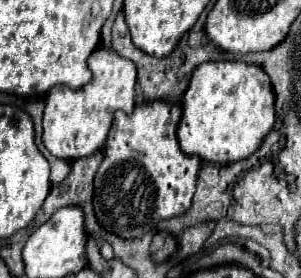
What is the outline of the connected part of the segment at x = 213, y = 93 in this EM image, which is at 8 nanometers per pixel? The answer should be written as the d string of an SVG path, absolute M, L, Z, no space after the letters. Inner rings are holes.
M246 62L200 64L184 92L182 112L180 148L216 164L232 164L252 156L276 124L274 92L268 74L260 66Z

